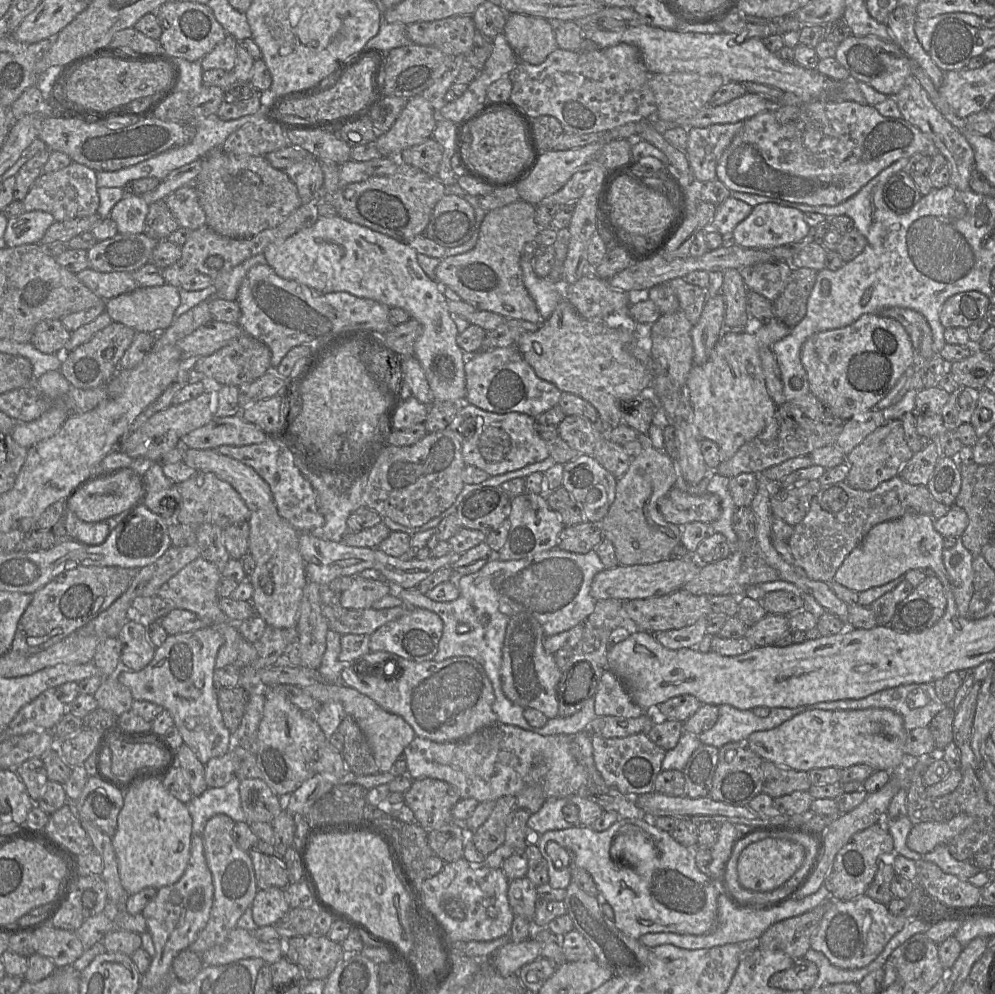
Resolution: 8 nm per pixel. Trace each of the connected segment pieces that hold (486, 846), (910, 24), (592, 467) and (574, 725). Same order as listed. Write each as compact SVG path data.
M516 795L503 796L495 801L488 819L477 830L469 832L477 850L487 856L504 844L506 821L517 800Z
M897 7L890 14L887 27L900 49L925 71L938 90L942 86L945 73L935 64L919 42L914 30L916 19L915 9Z
M579 454L563 465L562 485L588 522L600 523L616 494L617 478L593 456Z
M594 696L586 702L583 708L569 717L557 716L548 719L547 723L538 729L540 735L575 735L585 731L588 724L596 717L594 709Z

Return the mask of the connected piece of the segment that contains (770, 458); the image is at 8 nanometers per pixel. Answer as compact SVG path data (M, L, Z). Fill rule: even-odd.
M811 393L788 400L776 407L774 416L756 438L742 445L728 461L720 463L714 471L733 478L742 473L758 474L788 459L808 456L818 448L835 445L844 422Z

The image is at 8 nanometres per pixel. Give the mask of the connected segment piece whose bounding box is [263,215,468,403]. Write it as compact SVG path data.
M339 215L319 216L313 226L297 232L281 244L269 245L263 252L266 263L281 278L296 281L319 293L348 292L408 312L410 318L422 325L421 335L414 344L414 356L425 372L434 400L467 403L464 401L466 395L464 366L468 355L456 342L459 332L447 307L448 299L443 294L442 287L437 280L432 280L426 275L417 261L417 254L406 242L400 242Z

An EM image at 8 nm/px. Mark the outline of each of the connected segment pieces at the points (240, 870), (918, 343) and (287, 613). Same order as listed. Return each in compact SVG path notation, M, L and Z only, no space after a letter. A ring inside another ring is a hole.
M217 814L207 821L202 833L206 861L212 873L214 899L206 926L187 948L199 956L226 941L230 931L237 927L239 918L251 907L259 890L249 853L240 849L233 839L234 825L235 821L230 816Z
M888 307L878 315L886 316L898 321L908 333L914 352L925 359L931 359L935 355L933 351L933 339L931 329L926 319L918 312L900 307Z
M179 445L159 460L161 465L177 462L183 462L198 472L215 474L240 494L250 511L247 521L250 527L249 554L254 559L255 568L248 580L254 588L251 602L255 614L263 618L270 627L295 627L303 591L308 582L305 562L299 551L300 532L279 515L270 486L252 467L224 456L216 449L198 450Z

